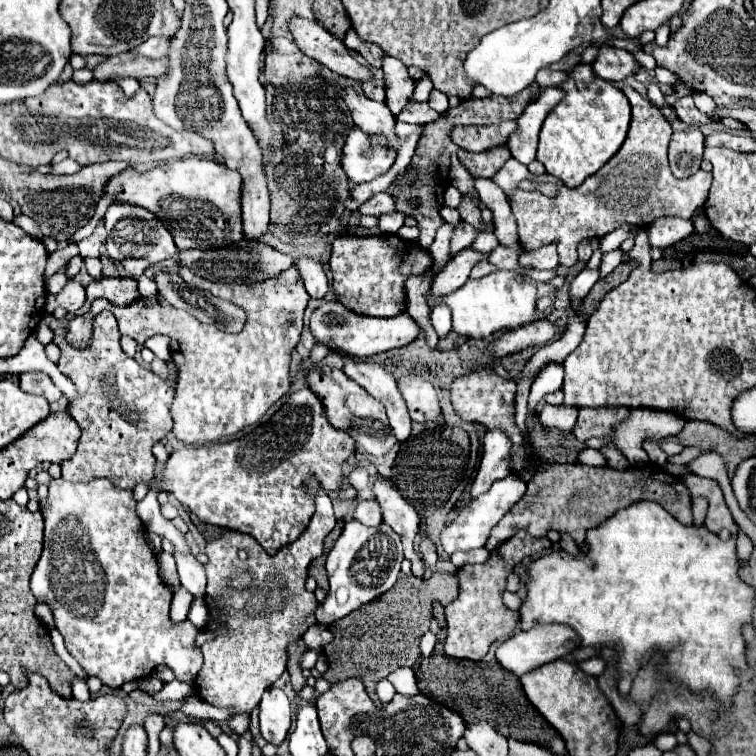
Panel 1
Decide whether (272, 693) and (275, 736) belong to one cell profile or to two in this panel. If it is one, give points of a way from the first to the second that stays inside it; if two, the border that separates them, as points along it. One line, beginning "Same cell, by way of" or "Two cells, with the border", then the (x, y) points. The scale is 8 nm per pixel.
Same cell, by way of (279, 716)

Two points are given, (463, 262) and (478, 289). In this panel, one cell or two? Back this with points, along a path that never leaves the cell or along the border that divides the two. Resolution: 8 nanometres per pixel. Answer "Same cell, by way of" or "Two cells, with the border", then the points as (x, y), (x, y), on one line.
Two cells, with the border (429, 295), (441, 296), (451, 294), (452, 292), (458, 290), (458, 288), (461, 288), (466, 283), (466, 280), (468, 280), (468, 278), (470, 277)

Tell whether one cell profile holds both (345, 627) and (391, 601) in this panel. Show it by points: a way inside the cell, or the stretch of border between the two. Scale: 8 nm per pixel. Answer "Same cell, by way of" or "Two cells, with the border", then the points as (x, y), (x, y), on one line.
Same cell, by way of (370, 615)

